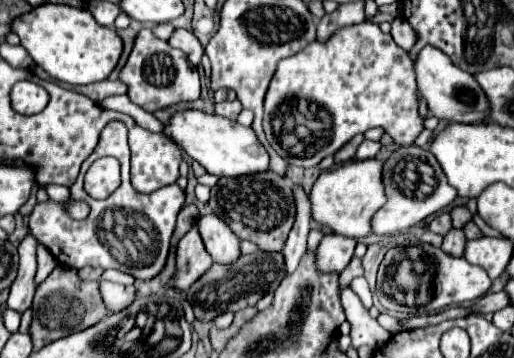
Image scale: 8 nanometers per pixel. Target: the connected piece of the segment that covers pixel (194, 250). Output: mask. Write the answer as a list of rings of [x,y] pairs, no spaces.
[[[192,227],[178,243],[176,251],[176,273],[166,285],[166,289],[182,289],[186,291],[192,281],[196,281],[208,267],[212,265],[212,257],[208,257],[208,251],[204,249],[204,243],[200,241],[200,235],[196,233],[196,227]]]

